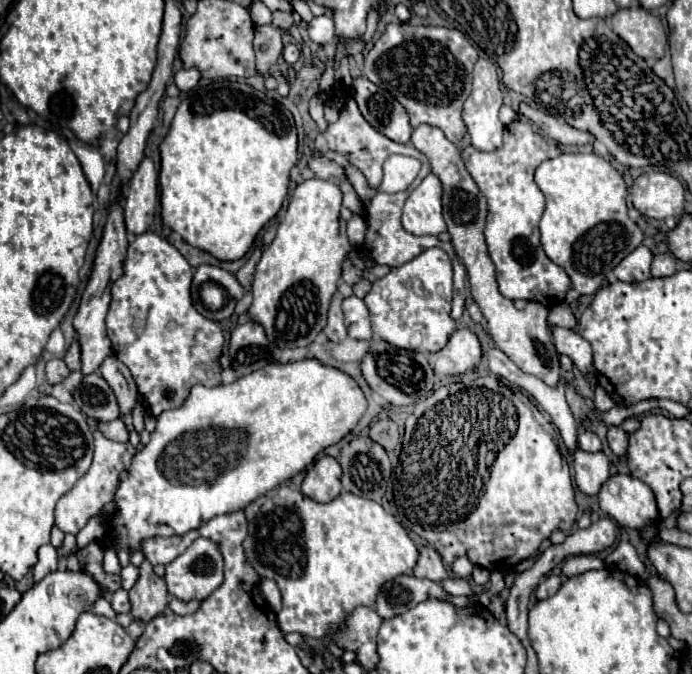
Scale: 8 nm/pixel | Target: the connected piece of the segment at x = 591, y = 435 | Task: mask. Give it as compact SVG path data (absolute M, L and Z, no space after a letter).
M582 431L582 433L578 435L578 445L580 445L580 449L590 451L590 453L596 453L596 451L602 449L600 439L598 439L598 435L596 435L594 431Z

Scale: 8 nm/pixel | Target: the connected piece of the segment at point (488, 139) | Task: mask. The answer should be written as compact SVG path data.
M480 59L474 65L474 89L472 89L472 95L468 97L468 101L464 103L464 113L462 113L468 133L470 133L470 139L472 139L472 145L478 151L494 151L494 149L502 147L504 125L498 119L500 105L502 105L502 93L500 93L496 65L490 59Z

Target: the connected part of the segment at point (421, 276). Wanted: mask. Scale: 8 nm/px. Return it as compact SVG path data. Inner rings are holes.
M428 249L422 255L418 255L414 261L392 269L386 277L372 283L370 293L366 295L366 307L372 317L372 331L388 341L394 347L410 349L418 353L434 353L440 351L450 335L456 329L456 321L450 317L452 309L452 263L450 257L442 249Z

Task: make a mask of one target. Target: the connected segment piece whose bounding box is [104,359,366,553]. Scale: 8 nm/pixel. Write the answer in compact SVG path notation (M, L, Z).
M316 359L266 365L264 369L240 377L230 385L210 389L194 385L178 409L168 409L156 417L156 429L150 435L150 443L134 455L128 467L128 477L118 483L114 495L116 513L108 521L104 543L114 543L118 549L134 553L140 551L144 539L148 537L184 535L198 529L198 525L204 525L212 517L246 509L258 497L304 471L322 449L348 435L364 411L366 397L356 381Z

